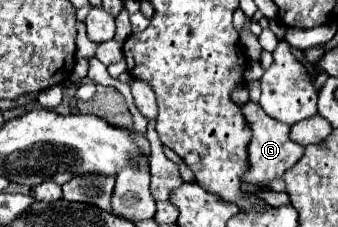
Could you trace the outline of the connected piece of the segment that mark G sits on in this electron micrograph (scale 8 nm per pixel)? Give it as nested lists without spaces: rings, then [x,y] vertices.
[[[246,102],[242,106],[242,110],[244,110],[244,118],[246,118],[246,122],[252,130],[252,138],[248,142],[248,166],[250,166],[250,170],[244,176],[244,180],[250,182],[250,184],[258,184],[258,182],[282,178],[284,172],[300,160],[300,156],[304,154],[304,148],[288,138],[290,126],[284,124],[284,122],[278,122],[276,118],[270,118],[260,108],[258,102]]]

